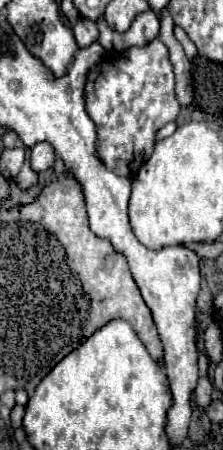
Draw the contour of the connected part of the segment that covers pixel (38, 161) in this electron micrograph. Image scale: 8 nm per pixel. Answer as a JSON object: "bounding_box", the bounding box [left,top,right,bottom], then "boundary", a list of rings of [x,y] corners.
{"bounding_box":[30,142,56,172],"boundary":[[[40,142],[38,146],[32,148],[30,164],[32,164],[32,170],[34,170],[34,172],[42,172],[42,170],[52,168],[52,166],[54,166],[54,160],[56,160],[56,152],[54,152],[52,144]]]}

